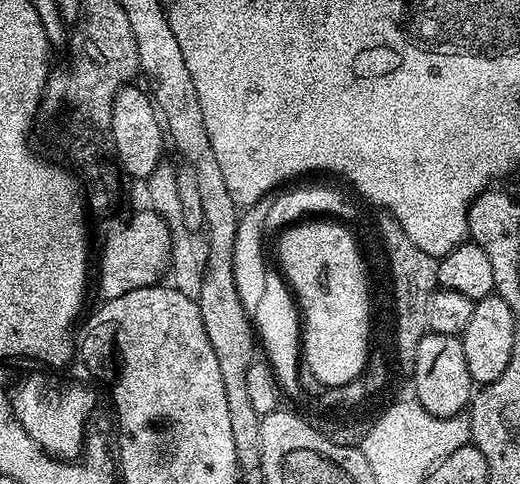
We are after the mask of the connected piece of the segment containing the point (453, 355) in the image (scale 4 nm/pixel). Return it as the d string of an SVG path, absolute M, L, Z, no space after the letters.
M429 333L422 337L416 350L416 359L410 374L410 380L416 386L415 402L439 419L449 419L455 415L463 415L469 410L474 384L470 377L470 369L466 369L466 353L464 340L459 335L443 335Z

